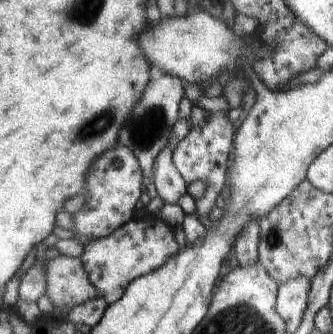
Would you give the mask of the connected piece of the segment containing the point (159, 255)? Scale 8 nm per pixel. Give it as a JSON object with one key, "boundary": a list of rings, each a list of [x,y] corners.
{"boundary":[[[151,213],[142,218],[133,217],[128,223],[118,227],[112,235],[84,244],[84,253],[79,257],[80,261],[83,262],[92,285],[98,290],[98,295],[108,306],[122,297],[126,286],[131,281],[156,271],[172,255],[179,252],[174,231],[175,227]]]}

